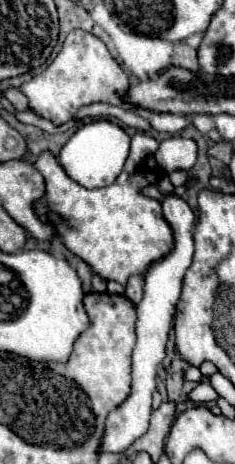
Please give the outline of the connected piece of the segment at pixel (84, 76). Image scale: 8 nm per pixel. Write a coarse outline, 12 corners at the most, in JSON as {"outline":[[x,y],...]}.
{"outline":[[72,30],[42,74],[20,86],[38,116],[72,120],[104,102],[158,132],[192,124],[124,98],[128,74],[106,44]]}

